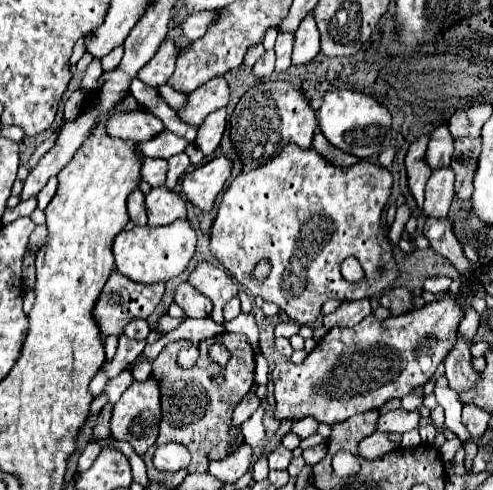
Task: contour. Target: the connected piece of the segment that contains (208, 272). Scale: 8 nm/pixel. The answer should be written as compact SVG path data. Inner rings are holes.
M201 262L201 264L197 264L197 268L191 272L189 282L191 282L201 294L205 294L207 298L211 298L211 302L213 302L211 318L213 318L215 322L223 322L223 316L221 316L223 306L225 306L233 296L237 296L237 292L239 292L239 286L237 286L235 282L231 282L231 276L227 274L227 270L223 270L223 268L219 268L219 266L213 266L213 264L209 264L209 262Z

